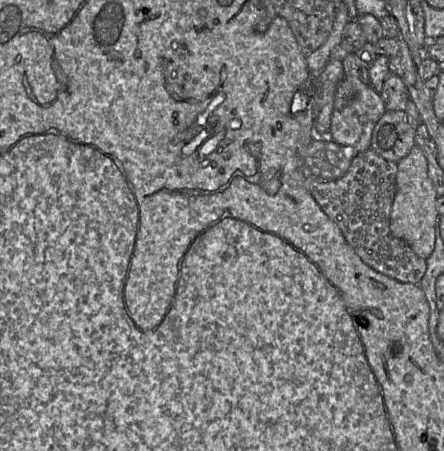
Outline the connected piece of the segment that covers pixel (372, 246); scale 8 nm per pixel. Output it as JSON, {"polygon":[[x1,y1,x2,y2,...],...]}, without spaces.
{"polygon":[[368,149,352,158,348,171,335,180,306,177,306,188,323,212,340,228,360,259,377,272,399,282,419,284,426,260,390,231,390,212,396,192,397,163]]}

